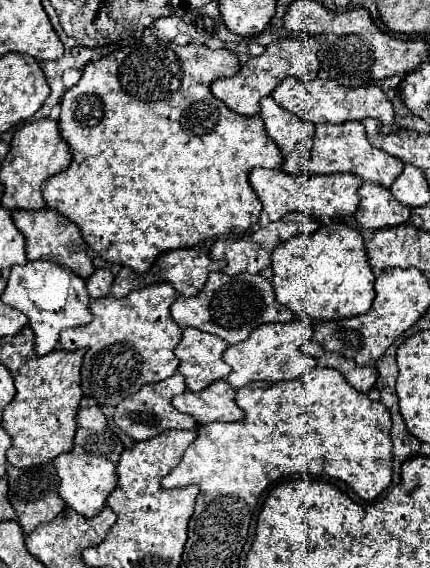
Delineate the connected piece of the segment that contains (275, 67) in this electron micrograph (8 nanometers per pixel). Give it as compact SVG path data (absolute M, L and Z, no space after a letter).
M297 34L293 38L283 38L283 40L267 46L261 56L251 56L235 76L215 80L211 84L211 92L219 100L223 100L229 106L229 110L233 110L235 114L255 116L259 112L259 100L269 96L283 78L287 78L287 76L295 76L299 80L317 78L317 70L319 70L317 50L319 50L319 36Z

